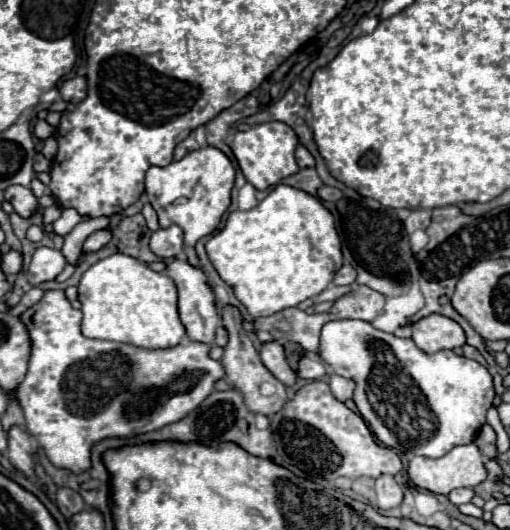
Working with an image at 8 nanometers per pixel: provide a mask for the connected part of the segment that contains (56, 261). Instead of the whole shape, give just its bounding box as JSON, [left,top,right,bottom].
[27,248,67,286]

